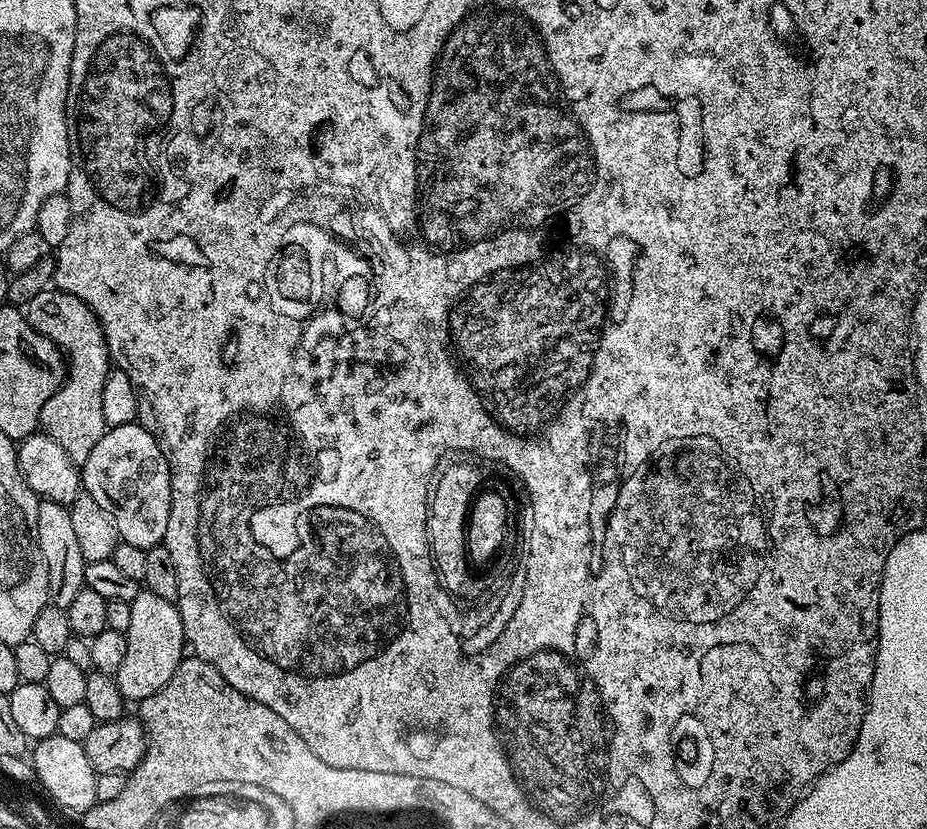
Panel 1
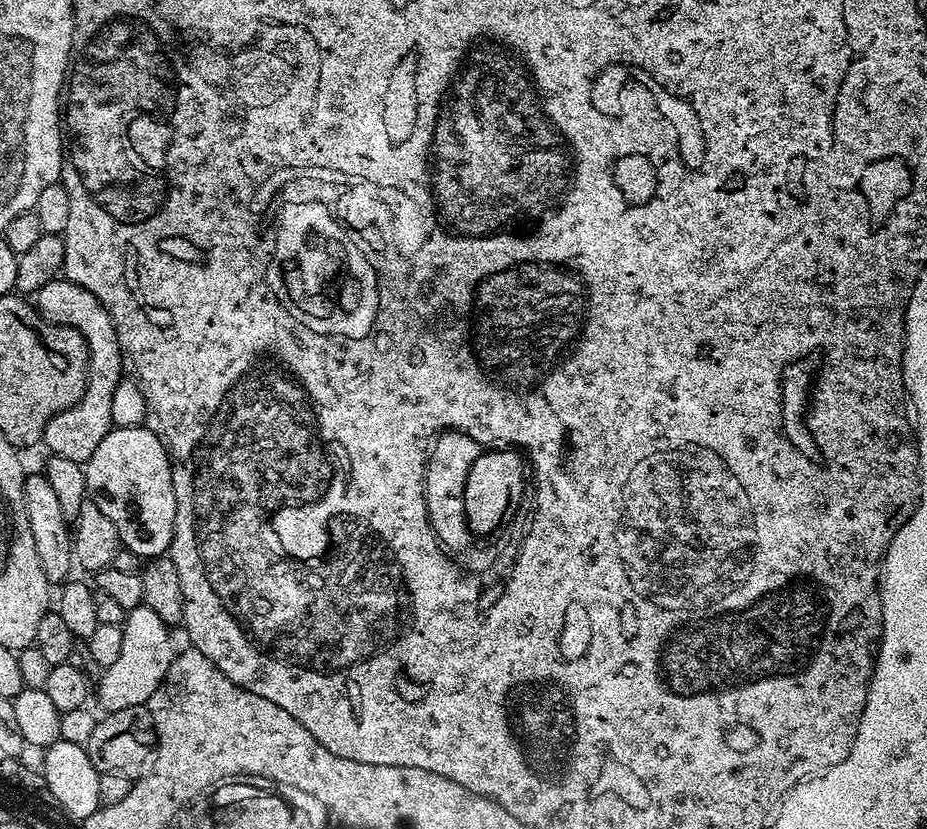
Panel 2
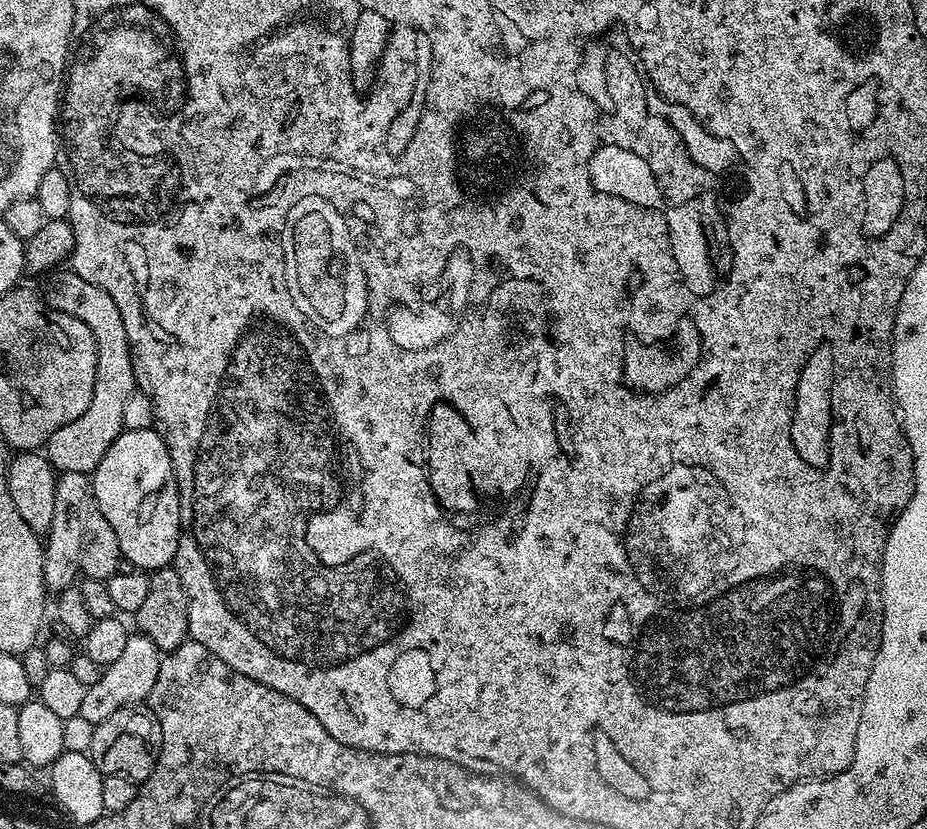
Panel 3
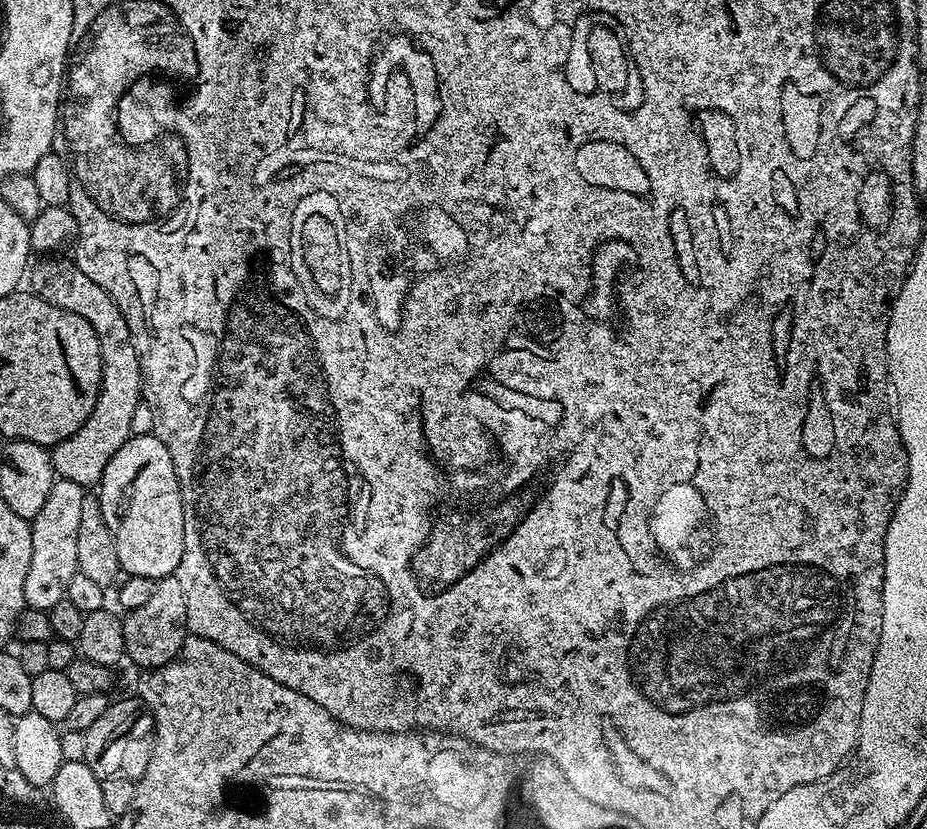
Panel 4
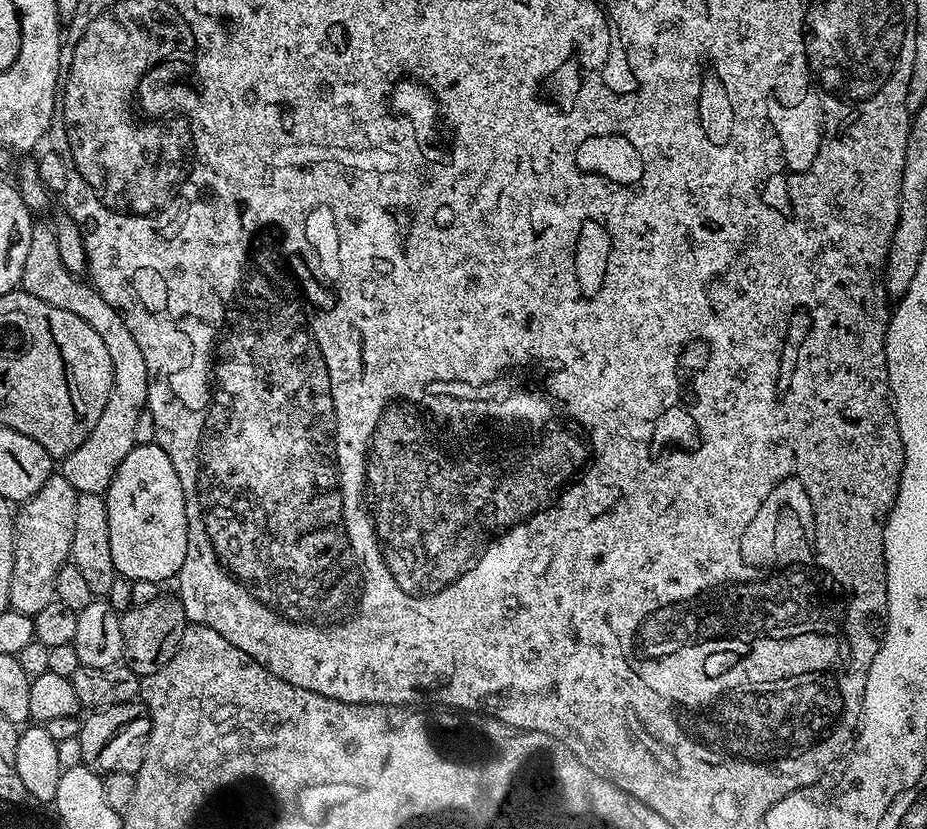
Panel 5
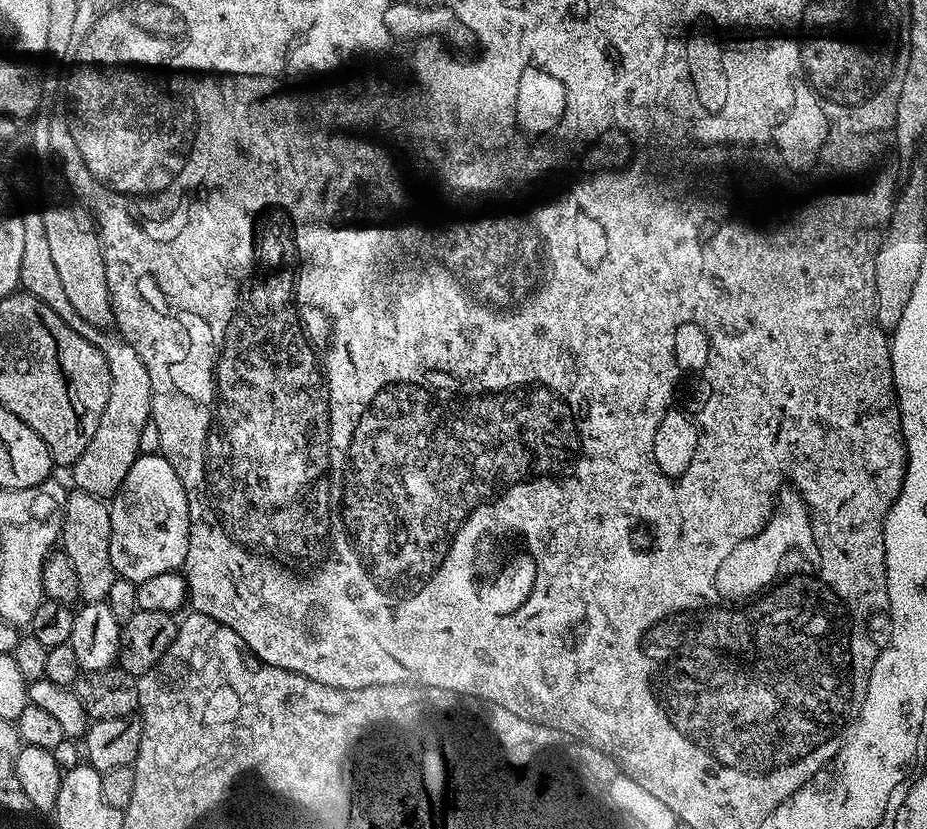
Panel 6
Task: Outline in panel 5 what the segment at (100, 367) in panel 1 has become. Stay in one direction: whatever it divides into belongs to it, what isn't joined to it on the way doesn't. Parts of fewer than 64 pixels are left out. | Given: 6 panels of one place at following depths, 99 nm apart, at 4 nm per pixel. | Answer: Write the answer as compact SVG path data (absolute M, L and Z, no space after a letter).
M40 222L33 223L19 287L34 294L34 298L42 298L42 302L50 302L50 306L58 306L58 310L70 310L70 314L78 314L78 318L90 322L90 327L101 336L106 350L110 350L114 382L106 410L102 410L102 418L98 418L94 430L90 430L90 438L86 438L86 442L82 442L74 454L63 457L58 464L59 475L64 476L70 486L74 486L76 493L104 496L118 466L122 466L122 458L126 458L126 454L130 454L130 450L137 445L134 429L138 414L148 402L146 358L142 358L138 342L134 342L134 334L126 330L122 314L114 310L114 306L110 306L110 302L106 302L106 298L102 298L102 294L98 294L98 290L87 279L66 268L58 252L55 231L49 225L47 228Z

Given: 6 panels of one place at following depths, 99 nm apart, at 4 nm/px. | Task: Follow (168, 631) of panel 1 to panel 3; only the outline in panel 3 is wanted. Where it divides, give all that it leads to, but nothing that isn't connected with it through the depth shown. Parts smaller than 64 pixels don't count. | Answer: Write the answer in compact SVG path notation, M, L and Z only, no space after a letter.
M142 634L129 635L126 647L122 649L122 655L115 662L106 665L93 685L85 687L79 716L86 718L86 722L98 725L106 722L106 718L110 718L114 710L122 710L131 704L145 703L150 690L154 690L154 682L158 682L161 659L160 648L154 646L150 638Z

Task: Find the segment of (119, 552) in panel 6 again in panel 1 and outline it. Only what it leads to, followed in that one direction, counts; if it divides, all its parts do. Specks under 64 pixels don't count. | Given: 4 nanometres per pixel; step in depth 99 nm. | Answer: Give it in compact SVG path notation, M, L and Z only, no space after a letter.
M142 424L109 428L90 450L90 458L80 468L80 479L87 496L114 518L121 541L147 550L164 543L166 522L170 522L172 472L161 441Z

